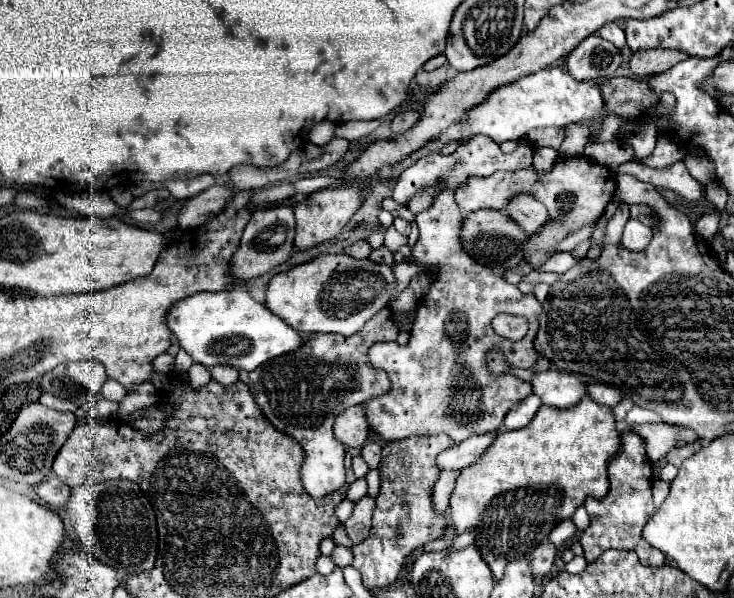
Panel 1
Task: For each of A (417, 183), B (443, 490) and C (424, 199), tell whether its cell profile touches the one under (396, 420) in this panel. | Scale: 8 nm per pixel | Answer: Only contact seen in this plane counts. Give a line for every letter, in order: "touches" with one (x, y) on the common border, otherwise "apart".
A: touches (446, 190)
B: apart
C: touches (428, 207)

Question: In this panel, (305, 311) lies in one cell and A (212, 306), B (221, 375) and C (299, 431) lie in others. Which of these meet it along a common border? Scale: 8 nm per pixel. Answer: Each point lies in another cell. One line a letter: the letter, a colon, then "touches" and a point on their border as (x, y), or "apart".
A: touches (283, 320)
B: apart
C: touches (352, 333)

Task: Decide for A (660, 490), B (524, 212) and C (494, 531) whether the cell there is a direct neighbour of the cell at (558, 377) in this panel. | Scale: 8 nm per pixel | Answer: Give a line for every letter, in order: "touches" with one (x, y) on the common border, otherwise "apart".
A: apart
B: apart
C: touches (564, 409)

